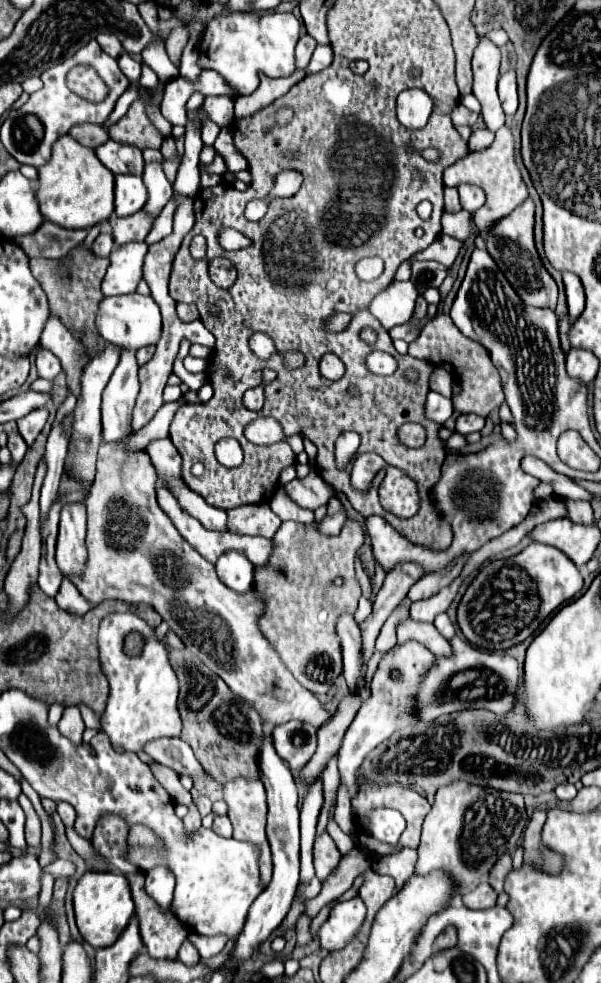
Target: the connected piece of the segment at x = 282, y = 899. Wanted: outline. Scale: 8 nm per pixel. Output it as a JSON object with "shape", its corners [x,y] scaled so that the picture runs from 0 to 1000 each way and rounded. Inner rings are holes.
{"shape":[[[439,748],[439,758],[433,762],[433,792],[443,801],[446,807],[446,841],[443,849],[449,856],[453,864],[453,878],[456,878],[456,888],[453,896],[446,902],[436,906],[436,910],[419,919],[409,941],[403,949],[393,953],[393,961],[386,972],[379,974],[379,980],[396,984],[406,976],[413,976],[423,965],[436,961],[436,957],[446,955],[446,951],[473,937],[476,929],[483,927],[496,896],[499,896],[499,843],[496,843],[496,807],[493,807],[493,797],[476,780],[476,776],[459,768],[459,762],[453,760],[449,748]]]}

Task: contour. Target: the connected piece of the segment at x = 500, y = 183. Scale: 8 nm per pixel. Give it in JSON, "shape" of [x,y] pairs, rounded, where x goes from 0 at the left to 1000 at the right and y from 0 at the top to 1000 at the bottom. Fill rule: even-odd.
{"shape":[[[842,127],[825,133],[825,141],[812,152],[782,156],[775,162],[765,162],[765,166],[742,170],[737,174],[737,185],[745,190],[760,190],[767,186],[785,186],[785,188],[795,188],[805,192],[809,207],[802,213],[795,213],[789,217],[789,227],[799,237],[812,235],[815,227],[825,227],[825,223],[835,223],[839,219],[845,219],[845,215],[859,213],[879,200],[879,190],[869,184],[869,178],[865,178],[865,172],[862,172],[859,160],[855,160],[855,139]]]}

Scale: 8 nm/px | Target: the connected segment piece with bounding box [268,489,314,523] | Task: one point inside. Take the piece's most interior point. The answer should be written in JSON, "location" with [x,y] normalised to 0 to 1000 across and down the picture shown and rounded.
{"location":[478,520]}

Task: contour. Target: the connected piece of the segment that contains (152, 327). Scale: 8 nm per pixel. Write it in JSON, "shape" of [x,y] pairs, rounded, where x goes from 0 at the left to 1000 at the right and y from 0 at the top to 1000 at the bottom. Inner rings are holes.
{"shape":[[[196,300],[196,302],[176,302],[166,308],[163,314],[163,322],[160,322],[160,331],[166,341],[206,355],[223,355],[230,357],[233,353],[246,353],[246,351],[260,351],[266,345],[266,337],[270,337],[270,327],[266,327],[266,314],[263,310],[253,306],[253,302],[240,302],[240,300]]]}

